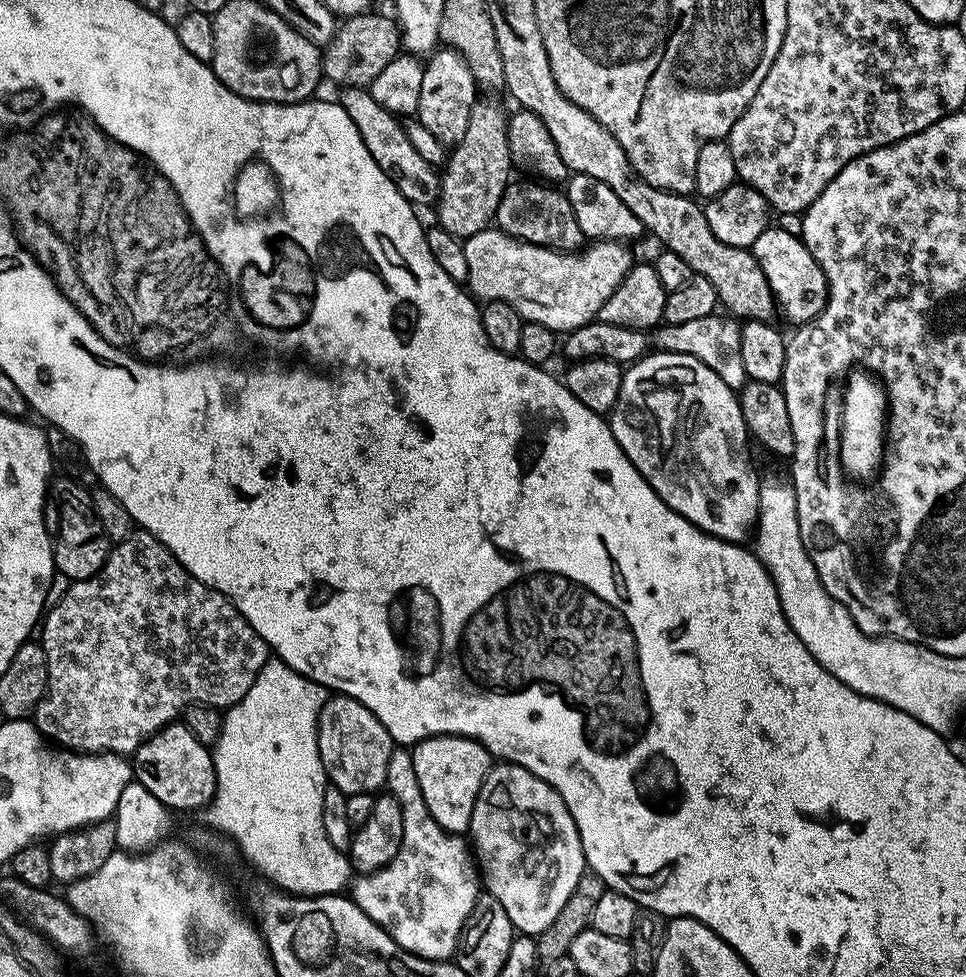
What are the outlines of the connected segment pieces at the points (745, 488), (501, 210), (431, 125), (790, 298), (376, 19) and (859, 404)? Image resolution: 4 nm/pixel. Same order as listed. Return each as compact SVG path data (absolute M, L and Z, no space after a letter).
M653 351L635 364L627 365L618 402L610 413L612 433L622 446L626 458L646 478L646 482L682 518L686 518L703 532L738 544L753 535L760 519L761 477L756 477L752 456L748 453L750 437L742 418L737 393L710 366L698 362L690 354Z
M511 181L505 188L495 215L495 225L508 236L531 244L557 246L561 251L577 251L585 243L586 237L578 226L567 193L548 184L524 181Z
M443 47L433 51L427 57L416 118L446 148L453 148L464 137L472 105L477 99L478 87L475 78L459 52Z
M768 226L758 235L750 247L758 266L762 266L762 274L766 282L770 282L770 290L776 299L779 315L785 316L792 326L808 324L823 310L828 301L828 283L822 266L806 250L804 241L795 231L787 232L784 228Z
M375 10L349 16L337 27L332 41L322 52L322 72L339 86L363 88L374 82L378 74L394 58L401 55L401 30L391 15L379 16Z
M867 370L849 371L847 380L848 385L845 383L842 388L840 409L840 467L849 477L864 482L877 475L884 458L888 393L879 379Z

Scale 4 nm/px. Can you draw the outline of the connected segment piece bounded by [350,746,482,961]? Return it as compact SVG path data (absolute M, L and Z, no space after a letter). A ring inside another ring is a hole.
M393 747L388 763L389 773L404 772L404 796L400 800L402 806L402 846L392 861L382 866L377 872L360 874L351 881L350 899L378 926L382 926L408 952L427 960L451 961L456 955L456 943L460 931L464 928L470 910L474 910L474 902L482 895L482 876L478 871L477 861L470 851L463 835L448 832L426 810L426 802L422 798L422 790L418 786L418 774L414 774L412 753L407 747Z

